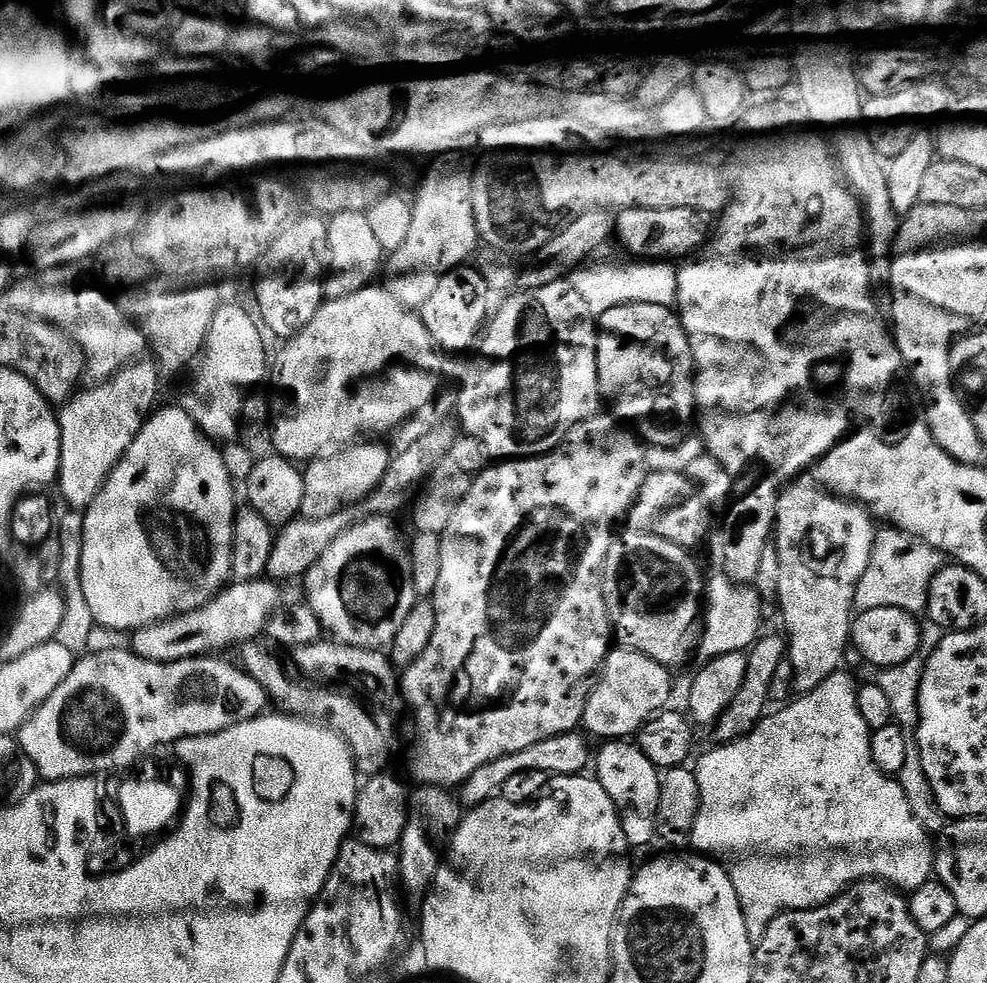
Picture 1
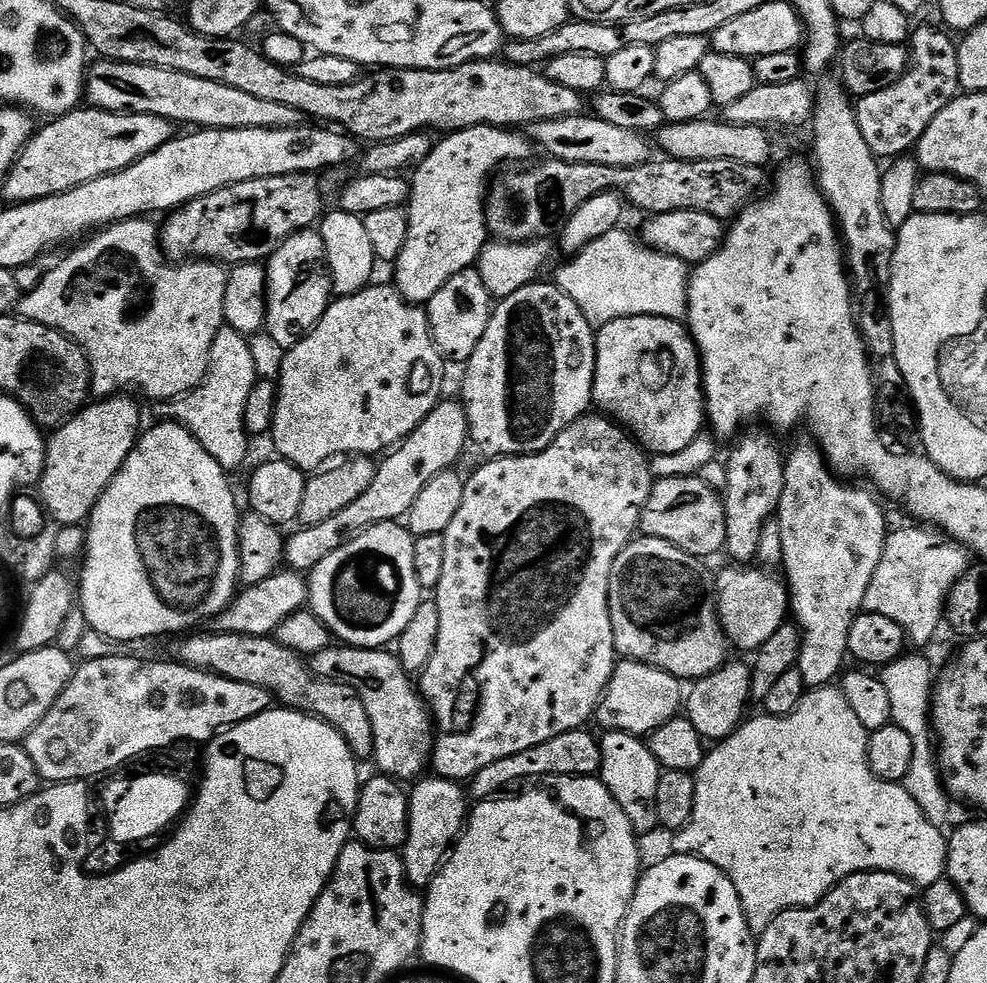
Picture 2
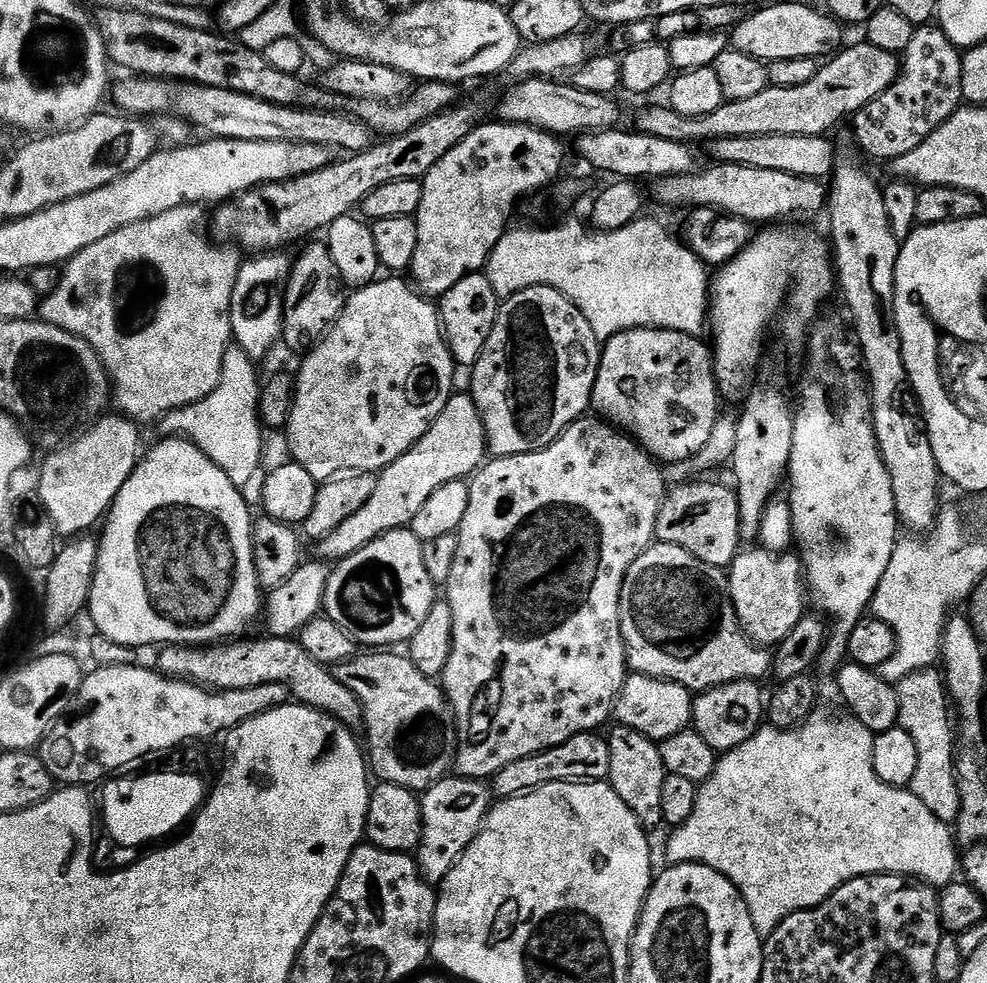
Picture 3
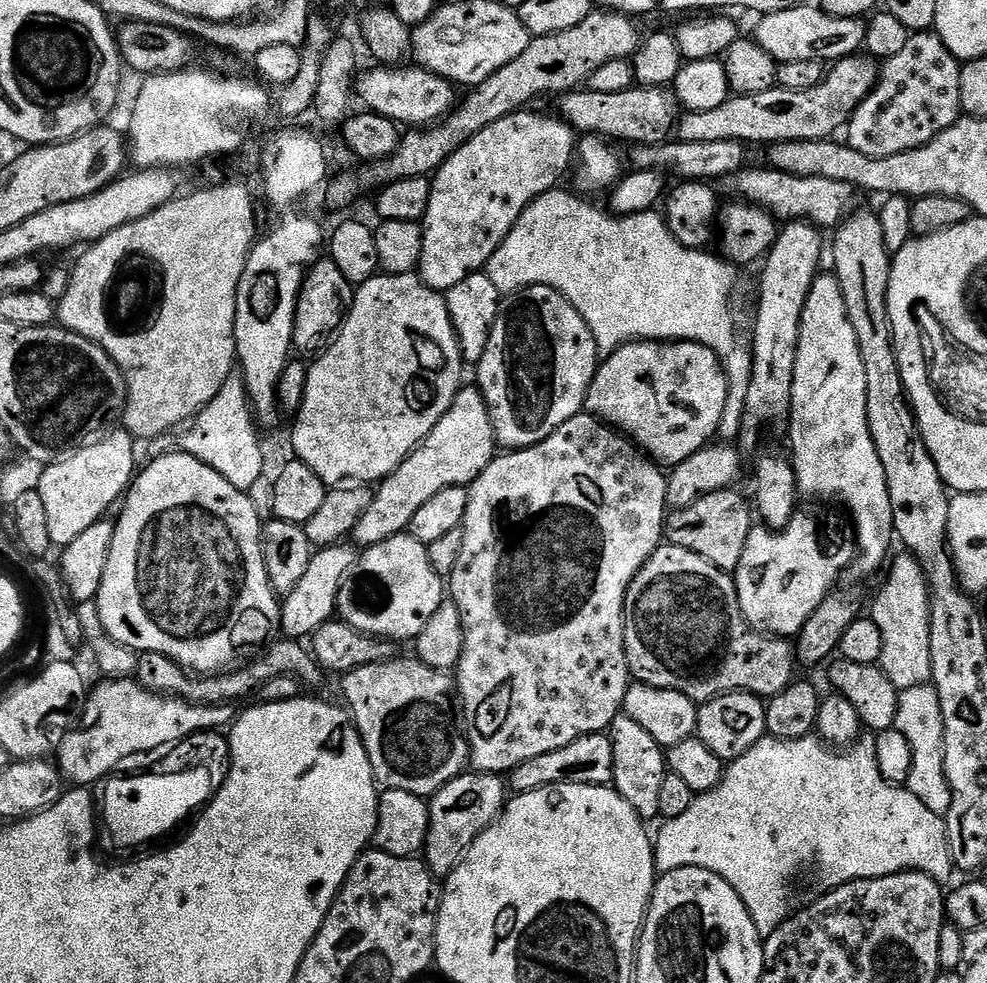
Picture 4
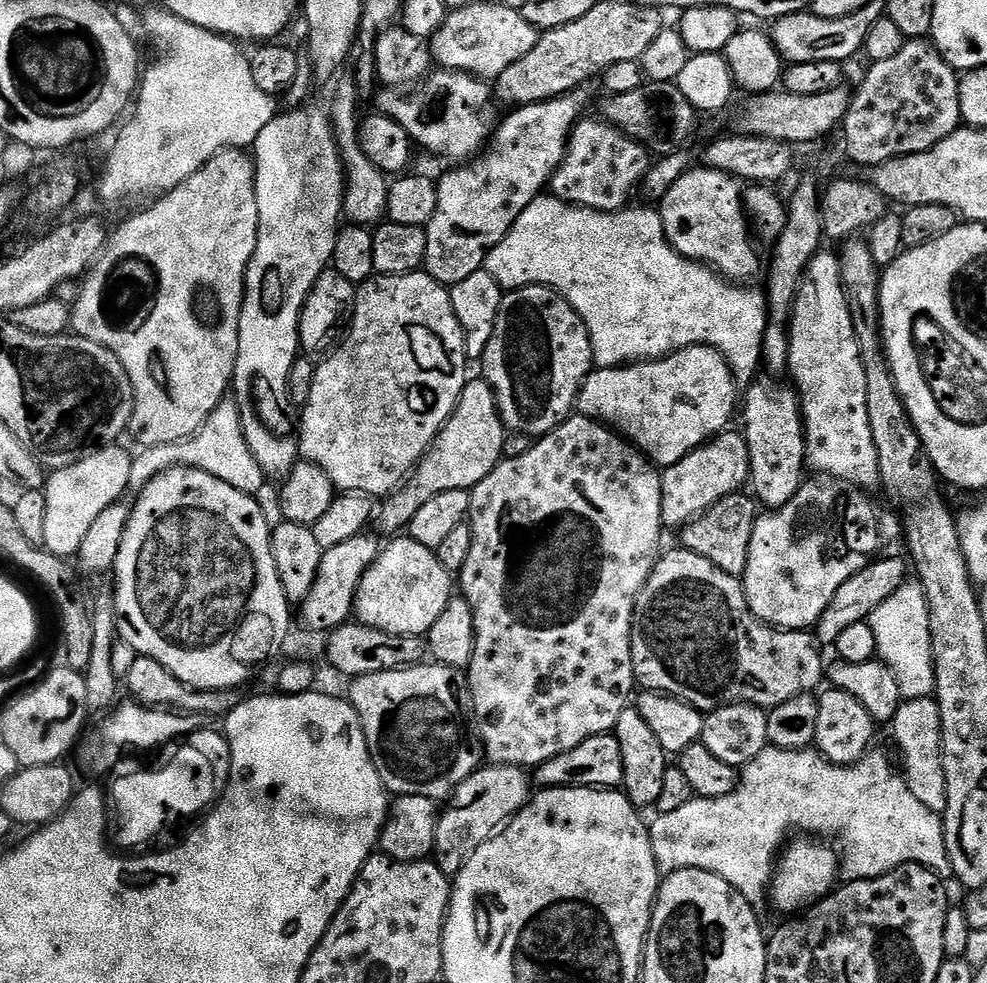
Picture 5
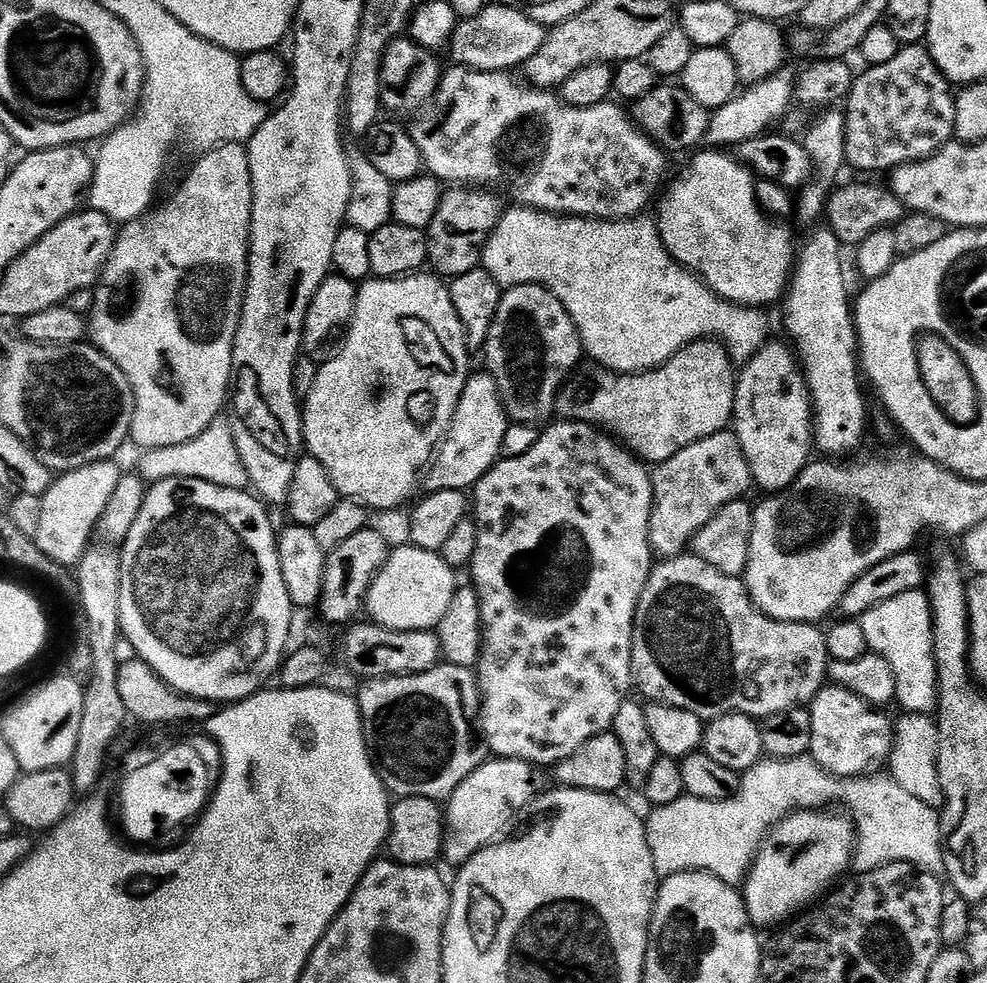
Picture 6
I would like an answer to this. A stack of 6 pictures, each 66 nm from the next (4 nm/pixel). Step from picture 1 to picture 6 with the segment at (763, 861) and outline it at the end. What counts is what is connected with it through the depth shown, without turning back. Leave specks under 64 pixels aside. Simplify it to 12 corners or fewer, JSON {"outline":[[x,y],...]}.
{"outline":[[761,759],[729,800],[652,808],[657,877],[743,885],[793,812],[841,800],[854,868],[945,875],[942,816],[891,774]]}

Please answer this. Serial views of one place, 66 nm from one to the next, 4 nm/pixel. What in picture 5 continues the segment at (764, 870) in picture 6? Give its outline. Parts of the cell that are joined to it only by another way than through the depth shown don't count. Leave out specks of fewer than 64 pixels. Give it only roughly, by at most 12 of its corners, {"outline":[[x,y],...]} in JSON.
{"outline":[[808,834],[779,853],[770,901],[799,914],[833,891],[840,856]]}

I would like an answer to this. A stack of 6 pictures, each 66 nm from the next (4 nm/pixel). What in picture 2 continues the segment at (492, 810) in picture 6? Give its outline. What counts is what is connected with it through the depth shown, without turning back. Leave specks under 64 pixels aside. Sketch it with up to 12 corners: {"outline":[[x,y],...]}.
{"outline":[[420,778],[408,797],[404,874],[426,890],[470,811],[455,780]]}

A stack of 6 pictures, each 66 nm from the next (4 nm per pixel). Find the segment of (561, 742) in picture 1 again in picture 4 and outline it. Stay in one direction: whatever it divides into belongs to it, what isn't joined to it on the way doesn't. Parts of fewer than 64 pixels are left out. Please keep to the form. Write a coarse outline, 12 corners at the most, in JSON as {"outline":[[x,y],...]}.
{"outline":[[607,731],[574,738],[510,773],[513,793],[612,784]]}

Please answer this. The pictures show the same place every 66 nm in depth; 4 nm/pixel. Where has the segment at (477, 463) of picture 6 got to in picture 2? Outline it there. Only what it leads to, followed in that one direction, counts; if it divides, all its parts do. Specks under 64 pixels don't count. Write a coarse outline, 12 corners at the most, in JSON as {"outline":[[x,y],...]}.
{"outline":[[441,399],[379,461],[358,502],[287,537],[311,573],[370,526],[407,517],[426,482],[470,444],[459,399]]}

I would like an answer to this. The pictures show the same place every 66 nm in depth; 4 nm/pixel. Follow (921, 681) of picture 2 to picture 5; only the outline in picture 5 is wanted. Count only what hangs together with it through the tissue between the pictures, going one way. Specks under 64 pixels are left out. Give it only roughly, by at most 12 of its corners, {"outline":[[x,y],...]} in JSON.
{"outline":[[935,699],[904,700],[890,725],[910,794],[948,805]]}

